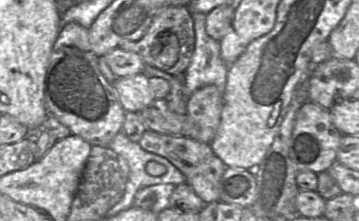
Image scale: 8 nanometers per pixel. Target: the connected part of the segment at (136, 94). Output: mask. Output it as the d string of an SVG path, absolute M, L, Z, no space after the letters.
M145 73L117 78L113 87L126 112L139 113L155 100Z

